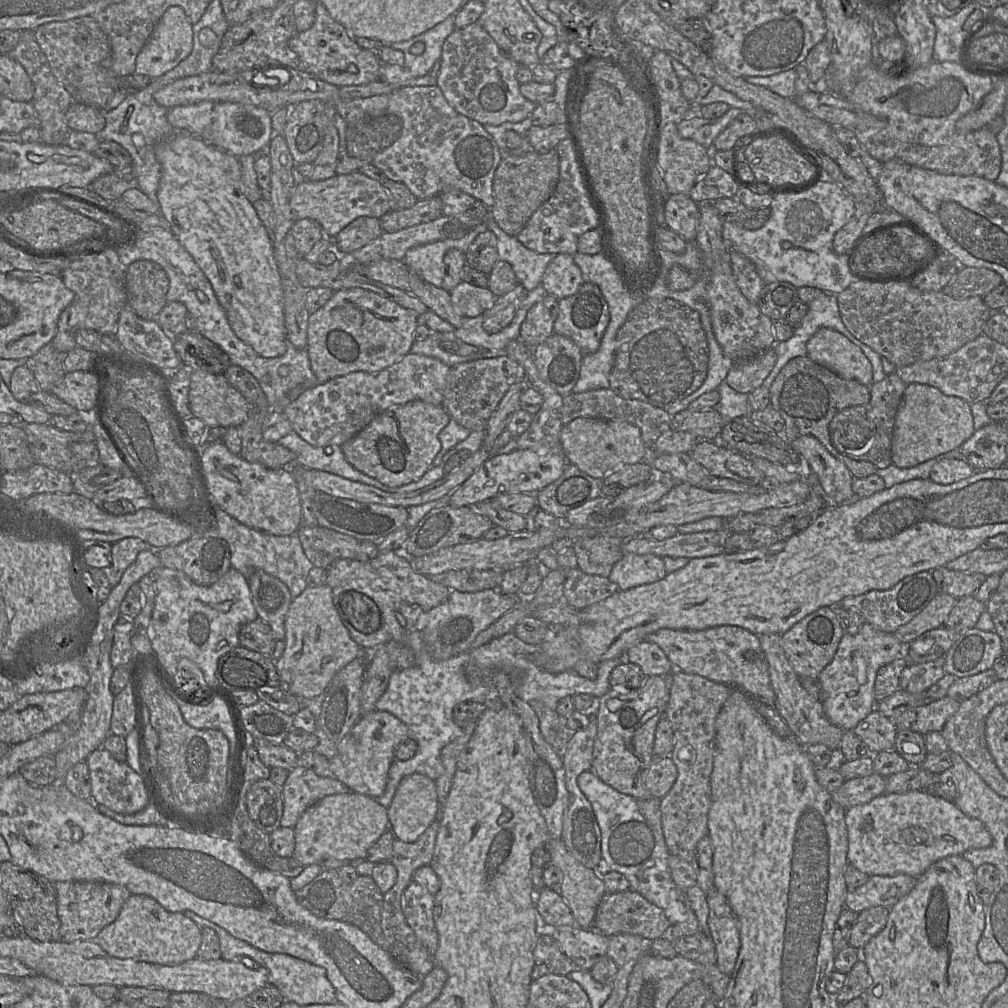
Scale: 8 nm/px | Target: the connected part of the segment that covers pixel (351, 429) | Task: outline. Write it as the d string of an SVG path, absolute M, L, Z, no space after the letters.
M410 352L378 372L352 372L320 383L288 404L283 413L293 430L312 446L323 449L331 445L341 446L364 429L376 415L392 406L413 400L443 406L450 370L450 366L436 358Z

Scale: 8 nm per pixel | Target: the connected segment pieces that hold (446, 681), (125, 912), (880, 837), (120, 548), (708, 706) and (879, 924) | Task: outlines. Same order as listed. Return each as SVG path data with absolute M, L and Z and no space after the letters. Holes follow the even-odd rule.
M412 629L401 643L413 650L415 663L410 668L397 669L391 674L386 691L376 703L376 710L389 712L401 720L408 727L409 737L417 742L418 750L409 760L395 759L392 762L385 792L381 797L375 798L387 809L404 777L418 773L436 781L443 774L441 750L463 735L463 729L454 723L452 716L453 708L458 703L471 701L487 706L489 703L501 703L493 685L495 672L502 671L511 678L517 696L523 701L528 703L531 700L539 700L551 710L556 710L558 702L565 697L589 694L600 699L611 689L611 672L625 660L625 656L621 656L600 662L597 664L597 677L590 680L581 677L574 670L551 673L539 668L531 659L537 645L523 642L513 631L446 660L434 660L430 656L421 632L416 629Z
M131 894L117 918L104 927L93 941L115 958L177 965L197 957L202 936L201 928L183 913L169 912L149 896Z
M925 790L883 793L868 803L847 809L845 821L848 834L848 864L869 876L905 874L919 877L933 863L942 858L963 855L967 850L986 848L992 844L992 836L980 820L965 815L954 802Z
M127 537L112 543L111 563L102 568L112 588L119 583L124 571L135 561L137 555L150 548L151 545L136 537Z
M674 670L670 675L670 688L669 688L670 697L669 697L668 706L665 711L665 717L670 721L671 728L673 730L673 734L674 734L674 747L673 747L672 753L669 756L671 757L671 759L673 760L673 762L675 763L675 765L677 767L678 775L677 775L677 779L676 779L674 785L672 786L672 788L670 789L670 791L660 801L661 822L662 822L662 830L663 830L665 843L666 843L666 846L667 846L670 854L676 855L676 856L680 857L681 859L683 859L684 861L689 862L689 863L691 863L694 858L696 847L697 847L697 844L699 843L699 841L703 837L708 835L708 813L709 813L710 806L711 806L710 777L711 777L711 773L713 770L713 762L714 762L714 756L715 756L715 742L716 742L715 725L716 725L716 719L717 719L722 707L726 703L731 691L732 691L732 688L727 685L724 685L721 683L716 683L712 680L701 677L699 675L684 673L680 670ZM682 748L686 748L692 753L691 759L688 760L688 762L683 762L679 759L678 753Z
M874 906L861 911L850 930L849 945L860 950L886 925L890 909Z

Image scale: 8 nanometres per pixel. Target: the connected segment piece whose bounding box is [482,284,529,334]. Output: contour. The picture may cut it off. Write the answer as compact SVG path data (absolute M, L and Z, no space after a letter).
M521 284L516 285L504 296L496 298L492 308L483 316L483 328L490 334L495 334L506 328L513 320L527 291Z

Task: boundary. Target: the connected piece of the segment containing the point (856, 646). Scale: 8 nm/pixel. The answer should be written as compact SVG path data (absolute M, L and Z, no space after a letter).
M865 622L857 634L844 633L837 652L818 677L822 689L822 705L828 720L844 731L852 731L874 708L874 684L878 670L905 656L907 645L892 633L887 633Z

